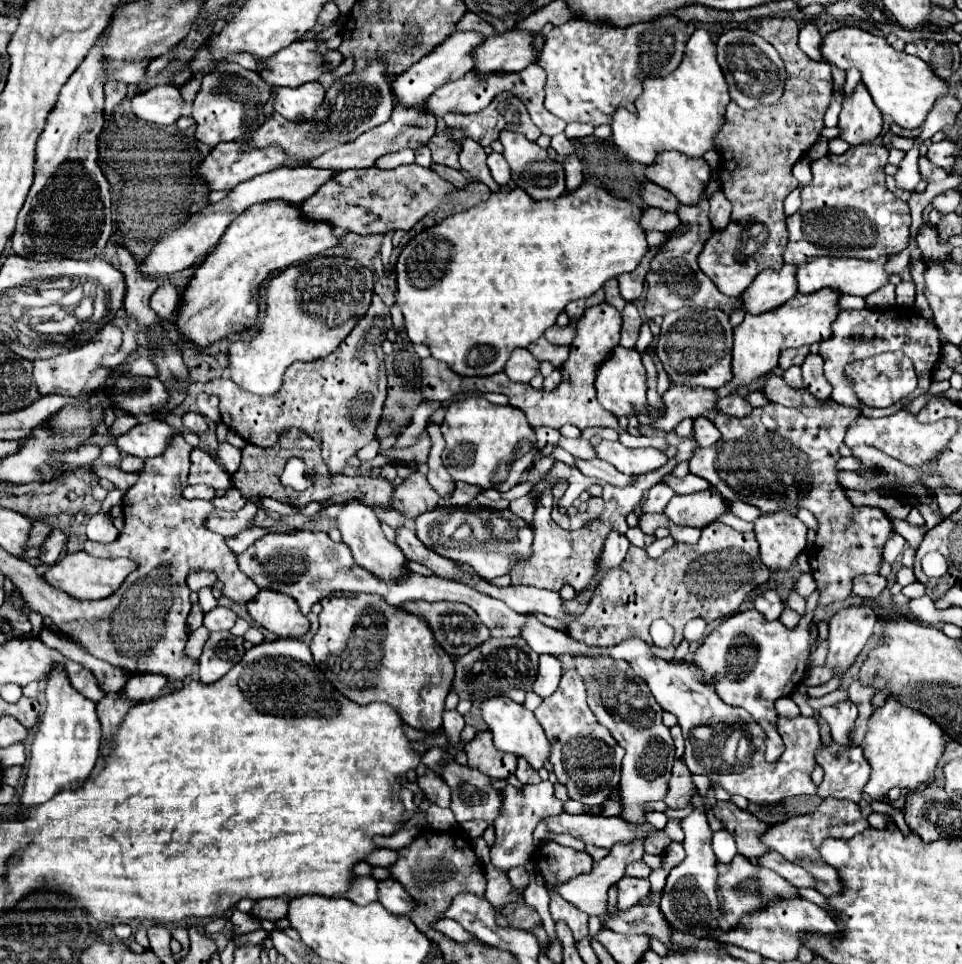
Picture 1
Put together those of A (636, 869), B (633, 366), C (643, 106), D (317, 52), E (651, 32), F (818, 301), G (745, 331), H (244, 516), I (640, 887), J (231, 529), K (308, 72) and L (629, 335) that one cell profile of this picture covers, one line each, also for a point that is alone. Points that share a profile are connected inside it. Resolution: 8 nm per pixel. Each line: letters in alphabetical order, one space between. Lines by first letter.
A
B
C
D K
E
F G
H J
I
L

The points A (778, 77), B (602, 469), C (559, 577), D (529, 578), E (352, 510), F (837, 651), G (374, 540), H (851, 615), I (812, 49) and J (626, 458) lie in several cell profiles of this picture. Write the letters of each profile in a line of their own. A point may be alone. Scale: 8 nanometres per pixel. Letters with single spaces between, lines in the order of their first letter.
A
B
C D
E G
F H
I
J

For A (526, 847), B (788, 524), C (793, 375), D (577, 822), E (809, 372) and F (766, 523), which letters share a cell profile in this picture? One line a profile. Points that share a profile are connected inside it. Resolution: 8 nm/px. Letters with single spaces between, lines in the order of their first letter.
A
B F
C
D
E

